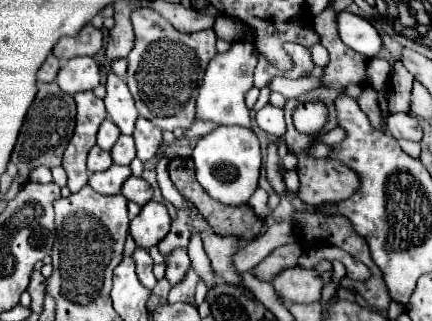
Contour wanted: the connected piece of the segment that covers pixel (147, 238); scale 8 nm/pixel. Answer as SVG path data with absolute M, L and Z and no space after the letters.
M149 201L147 205L143 205L141 213L131 221L129 233L135 239L137 247L151 249L167 235L169 229L171 229L171 215L167 207L163 203Z

